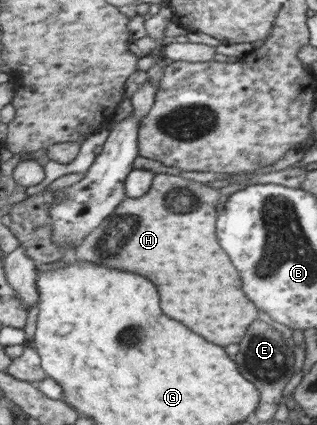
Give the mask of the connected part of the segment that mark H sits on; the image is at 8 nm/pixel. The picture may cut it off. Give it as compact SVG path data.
M155 173L152 185L145 195L124 198L124 201L118 204L114 212L106 217L99 227L77 245L73 258L146 275L158 287L160 305L168 317L182 321L194 333L206 337L210 343L216 343L220 347L224 348L232 343L239 344L248 325L258 319L258 309L254 309L255 305L242 293L238 271L234 269L230 257L220 249L216 241L214 225L216 225L216 217L219 217L220 196L220 190L210 185L206 186L180 175Z

